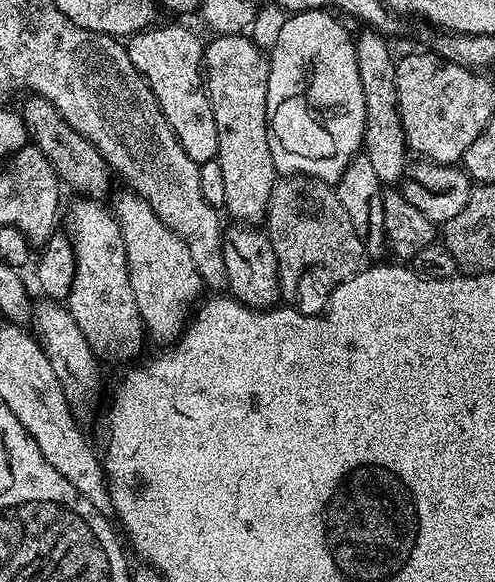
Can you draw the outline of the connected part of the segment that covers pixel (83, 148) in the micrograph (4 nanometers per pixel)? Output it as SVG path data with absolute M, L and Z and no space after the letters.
M35 95L25 96L24 106L19 106L18 114L28 129L28 136L31 144L50 159L50 163L56 169L56 175L65 186L70 185L78 189L85 198L104 199L108 193L108 176L110 170L104 156L96 150L44 97Z

